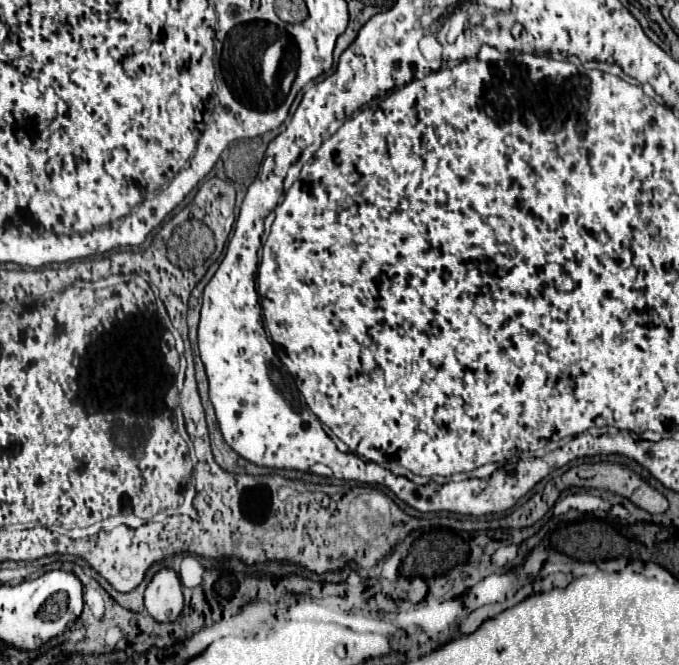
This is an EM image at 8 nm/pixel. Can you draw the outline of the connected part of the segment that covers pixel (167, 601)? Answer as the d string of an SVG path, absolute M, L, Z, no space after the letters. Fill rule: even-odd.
M161 569L145 589L145 609L155 621L175 621L183 609L183 587L173 569Z

